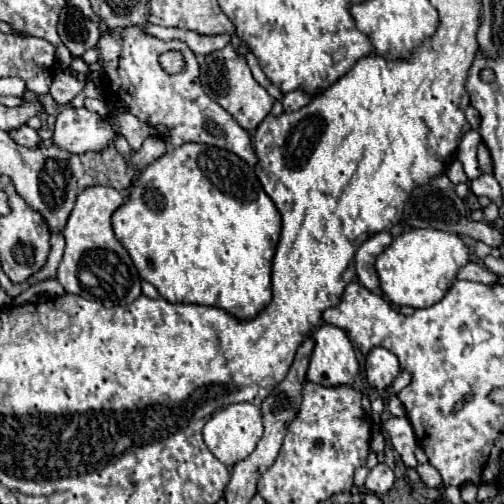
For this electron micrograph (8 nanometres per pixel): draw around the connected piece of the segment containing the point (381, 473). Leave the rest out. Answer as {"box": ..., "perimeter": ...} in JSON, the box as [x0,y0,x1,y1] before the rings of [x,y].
{"box":[365,462,395,496],"perimeter":[[[379,462],[375,468],[371,468],[367,480],[365,480],[365,488],[377,496],[385,494],[387,490],[391,490],[395,482],[395,476],[393,476],[393,470],[385,464],[385,462]]]}

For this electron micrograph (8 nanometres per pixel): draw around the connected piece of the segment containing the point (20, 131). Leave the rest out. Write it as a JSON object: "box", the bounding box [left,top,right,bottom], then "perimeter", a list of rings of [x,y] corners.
{"box":[7,126,41,148],"perimeter":[[[31,126],[13,128],[13,130],[7,130],[7,134],[9,134],[19,146],[25,146],[25,148],[39,148],[39,146],[41,146],[41,138],[39,138],[39,134],[37,134]]]}

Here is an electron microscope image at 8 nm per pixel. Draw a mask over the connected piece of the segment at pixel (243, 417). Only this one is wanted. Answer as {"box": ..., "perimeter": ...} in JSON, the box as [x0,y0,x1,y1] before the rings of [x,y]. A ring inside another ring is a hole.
{"box":[203,404,263,468],"perimeter":[[[231,404],[227,408],[223,408],[221,412],[213,414],[205,428],[203,428],[203,438],[205,438],[205,444],[207,448],[227,466],[227,468],[233,468],[233,464],[237,464],[239,460],[247,458],[259,438],[263,434],[263,422],[261,422],[261,410],[253,404]]]}

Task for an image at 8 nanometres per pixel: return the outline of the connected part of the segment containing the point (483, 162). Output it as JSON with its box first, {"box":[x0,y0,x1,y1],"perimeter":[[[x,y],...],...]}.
{"box":[477,144,493,172],"perimeter":[[[481,144],[479,148],[477,148],[477,160],[479,160],[479,166],[481,166],[481,170],[483,172],[491,172],[493,168],[491,168],[491,154],[487,152],[487,148]]]}

